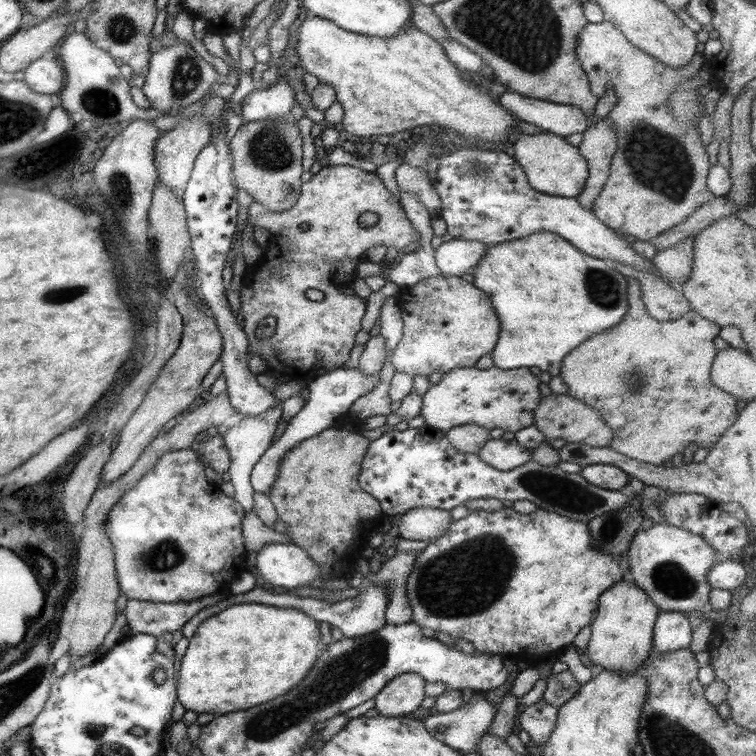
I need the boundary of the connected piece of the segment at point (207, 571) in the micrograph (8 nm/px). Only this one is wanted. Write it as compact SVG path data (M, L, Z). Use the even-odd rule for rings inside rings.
M191 448L174 450L163 454L161 461L158 462L148 474L143 475L143 477L139 479L138 484L126 492L126 495L124 495L109 512L105 527L115 548L115 569L117 570L119 588L128 599L140 599L150 602L189 603L197 601L199 598L210 596L211 594L226 592L230 589L230 584L235 582L242 572L248 571L248 567L246 566L248 550L245 545L242 530L242 521L245 517L245 511L234 498L225 496L220 491L218 485L208 483L206 474L204 473L204 465L202 465L198 459L199 455L200 451L194 451Z

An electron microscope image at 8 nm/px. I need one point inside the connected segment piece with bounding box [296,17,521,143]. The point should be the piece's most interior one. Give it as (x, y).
(385, 85)

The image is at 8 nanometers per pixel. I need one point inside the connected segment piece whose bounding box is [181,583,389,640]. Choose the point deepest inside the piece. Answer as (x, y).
(365, 613)

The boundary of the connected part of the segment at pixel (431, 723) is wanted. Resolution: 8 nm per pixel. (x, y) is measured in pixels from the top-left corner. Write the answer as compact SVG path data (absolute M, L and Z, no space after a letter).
M475 691L473 696L460 708L452 712L435 712L424 719L423 725L430 736L465 755L469 752L477 752L478 739L481 739L482 734L489 730L497 711L494 703L486 699L484 691Z

